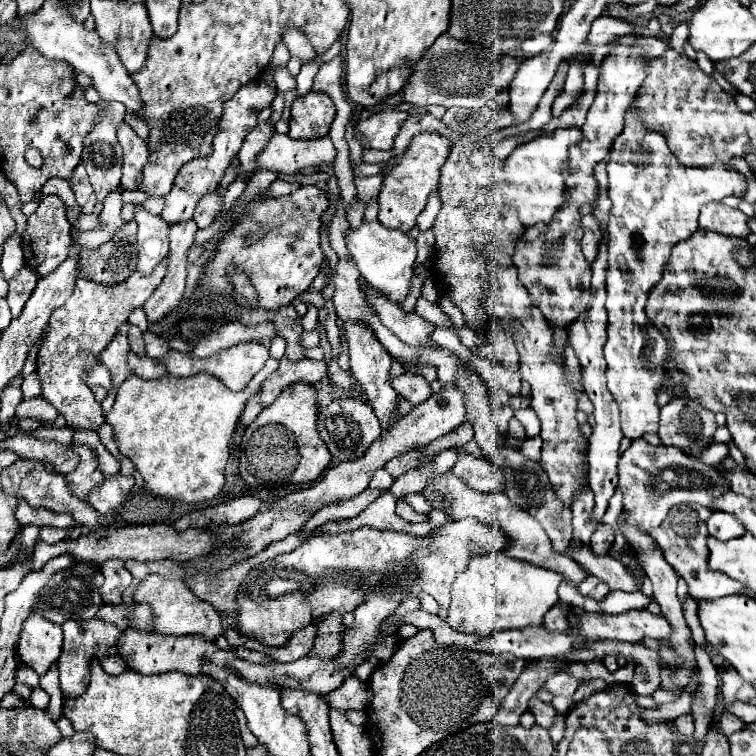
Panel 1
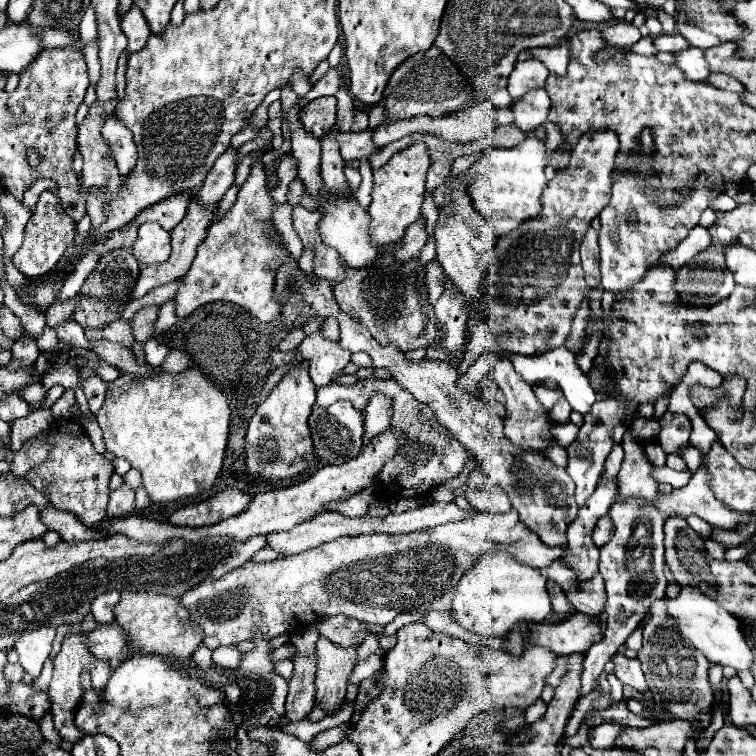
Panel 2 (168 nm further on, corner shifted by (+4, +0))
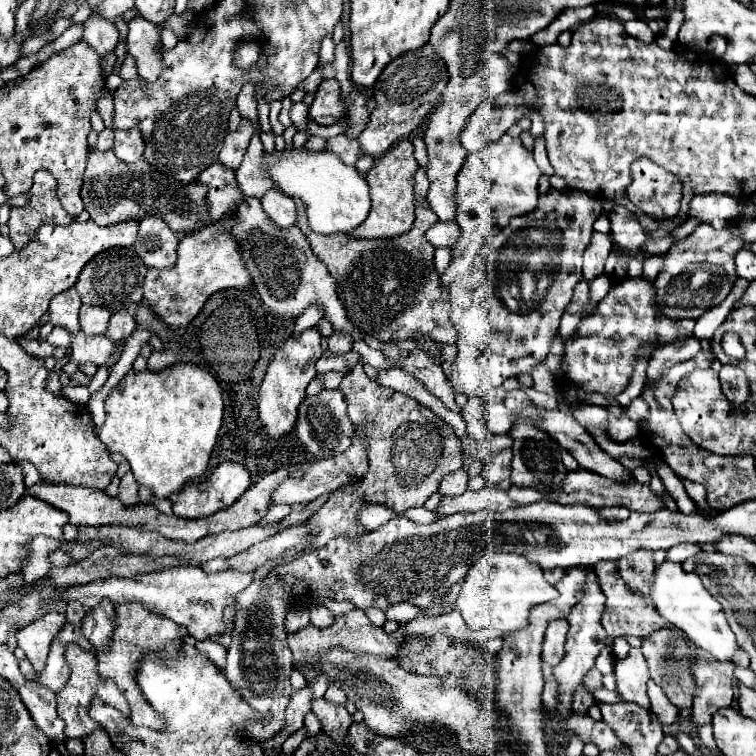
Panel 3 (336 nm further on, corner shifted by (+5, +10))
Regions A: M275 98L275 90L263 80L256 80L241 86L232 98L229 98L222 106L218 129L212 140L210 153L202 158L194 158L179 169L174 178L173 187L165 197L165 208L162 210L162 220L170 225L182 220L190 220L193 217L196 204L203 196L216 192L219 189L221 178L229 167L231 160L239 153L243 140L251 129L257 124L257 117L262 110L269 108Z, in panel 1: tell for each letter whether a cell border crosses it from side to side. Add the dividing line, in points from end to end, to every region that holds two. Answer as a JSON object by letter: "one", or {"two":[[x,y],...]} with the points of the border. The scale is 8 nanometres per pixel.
{"A":"one"}

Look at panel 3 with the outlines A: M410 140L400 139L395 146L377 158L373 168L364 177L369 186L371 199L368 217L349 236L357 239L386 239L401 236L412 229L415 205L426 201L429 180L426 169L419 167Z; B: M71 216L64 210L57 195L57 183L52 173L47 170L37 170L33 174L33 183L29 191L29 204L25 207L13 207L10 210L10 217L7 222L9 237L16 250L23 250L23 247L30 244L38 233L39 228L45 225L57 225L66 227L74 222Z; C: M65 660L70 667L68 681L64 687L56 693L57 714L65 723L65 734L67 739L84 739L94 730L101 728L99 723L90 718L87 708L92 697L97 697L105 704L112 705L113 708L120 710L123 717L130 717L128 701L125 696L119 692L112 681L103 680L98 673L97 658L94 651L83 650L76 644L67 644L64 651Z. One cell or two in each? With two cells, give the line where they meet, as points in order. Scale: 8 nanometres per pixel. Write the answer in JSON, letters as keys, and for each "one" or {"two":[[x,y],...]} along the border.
{"A":{"two":[[419,167],[414,175],[412,191],[416,203]]},"B":"one","C":"one"}

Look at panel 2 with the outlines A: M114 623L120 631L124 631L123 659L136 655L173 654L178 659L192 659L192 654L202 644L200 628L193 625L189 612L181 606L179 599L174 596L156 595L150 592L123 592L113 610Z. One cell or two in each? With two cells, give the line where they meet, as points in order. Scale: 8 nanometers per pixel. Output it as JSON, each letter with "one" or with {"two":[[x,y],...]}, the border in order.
{"A":"one"}

